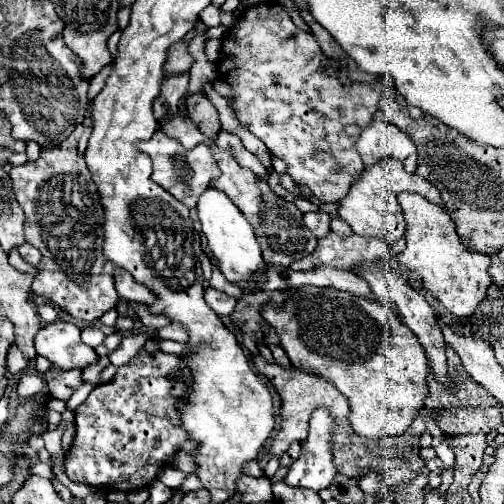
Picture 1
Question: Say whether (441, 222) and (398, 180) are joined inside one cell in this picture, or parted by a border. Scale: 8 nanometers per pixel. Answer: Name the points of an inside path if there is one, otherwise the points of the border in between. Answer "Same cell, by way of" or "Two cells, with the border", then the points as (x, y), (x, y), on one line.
Two cells, with the border (404, 237), (406, 221), (402, 207), (397, 199), (397, 195), (400, 192), (416, 193), (424, 196), (430, 202), (445, 206)

